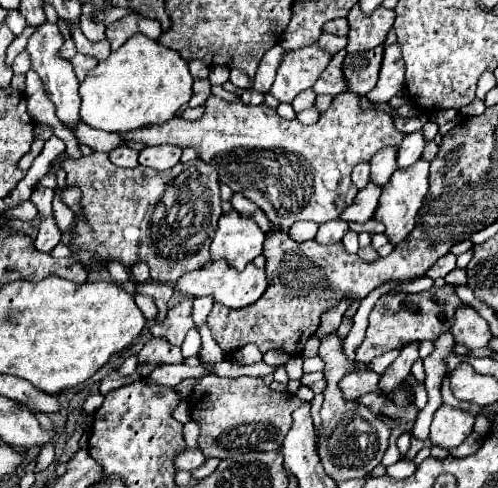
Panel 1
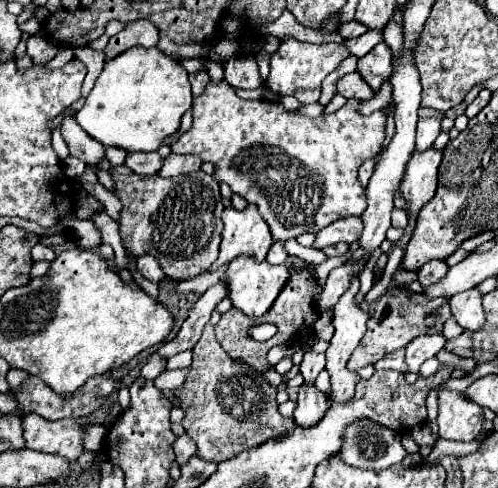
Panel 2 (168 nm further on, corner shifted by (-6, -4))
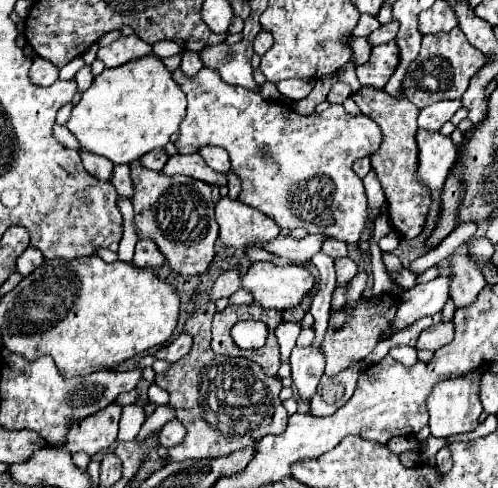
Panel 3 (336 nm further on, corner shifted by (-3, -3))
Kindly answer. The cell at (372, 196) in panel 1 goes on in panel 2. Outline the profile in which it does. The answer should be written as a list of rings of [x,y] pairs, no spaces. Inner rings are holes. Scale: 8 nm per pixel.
[[[359,215],[343,217],[343,219],[337,219],[335,223],[327,225],[323,231],[319,231],[317,233],[317,241],[315,241],[313,247],[321,249],[321,247],[339,243],[339,241],[353,243],[355,239],[359,239],[361,231],[363,231],[363,219]]]

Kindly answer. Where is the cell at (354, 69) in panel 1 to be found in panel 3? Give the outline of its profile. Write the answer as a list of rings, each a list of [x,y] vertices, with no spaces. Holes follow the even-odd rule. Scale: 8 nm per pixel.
[[[388,42],[382,46],[372,48],[372,56],[366,64],[356,68],[358,80],[362,86],[372,86],[372,88],[384,88],[386,82],[392,78],[394,70],[400,64],[400,50],[396,42]]]

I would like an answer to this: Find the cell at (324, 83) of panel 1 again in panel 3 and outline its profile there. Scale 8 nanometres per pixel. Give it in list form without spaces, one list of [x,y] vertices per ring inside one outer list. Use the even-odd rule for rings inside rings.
[[[362,86],[358,94],[352,94],[354,102],[360,106],[364,116],[370,116],[380,128],[382,128],[382,144],[380,148],[370,156],[372,170],[376,172],[384,194],[388,202],[388,216],[392,226],[402,234],[402,238],[412,240],[416,238],[426,224],[428,208],[432,202],[432,192],[430,188],[418,180],[416,170],[418,170],[418,146],[416,146],[416,118],[420,114],[420,108],[412,106],[406,98],[394,98],[386,94],[384,90]]]

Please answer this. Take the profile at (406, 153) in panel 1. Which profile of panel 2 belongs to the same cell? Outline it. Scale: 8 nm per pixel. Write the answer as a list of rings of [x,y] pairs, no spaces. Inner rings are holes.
[[[435,117],[419,119],[419,123],[417,123],[417,151],[427,151],[439,133],[441,133],[439,119],[435,119]]]

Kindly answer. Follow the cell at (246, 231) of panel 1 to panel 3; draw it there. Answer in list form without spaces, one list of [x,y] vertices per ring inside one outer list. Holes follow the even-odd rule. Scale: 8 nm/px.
[[[228,196],[216,204],[216,222],[220,224],[220,242],[230,248],[244,248],[252,240],[268,242],[280,234],[270,216]]]

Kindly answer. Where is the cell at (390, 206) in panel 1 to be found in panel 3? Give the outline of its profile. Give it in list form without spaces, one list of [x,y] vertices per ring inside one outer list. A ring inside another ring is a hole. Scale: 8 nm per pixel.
[[[418,130],[418,178],[428,184],[430,190],[444,186],[450,170],[458,162],[458,146],[450,136],[442,136],[432,130]]]

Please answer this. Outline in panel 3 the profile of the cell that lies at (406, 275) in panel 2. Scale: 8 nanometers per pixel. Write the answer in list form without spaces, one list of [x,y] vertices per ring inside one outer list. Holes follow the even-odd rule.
[[[458,222],[456,228],[440,242],[440,246],[436,246],[432,252],[420,256],[418,260],[414,260],[410,270],[416,272],[416,274],[422,274],[424,270],[440,264],[444,258],[454,254],[462,244],[466,244],[470,238],[474,238],[474,232],[476,232],[476,224],[472,224],[472,222]]]

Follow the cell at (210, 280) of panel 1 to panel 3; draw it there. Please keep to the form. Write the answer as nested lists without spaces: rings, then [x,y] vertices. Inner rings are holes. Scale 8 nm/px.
[[[254,262],[242,278],[242,288],[254,294],[256,304],[272,310],[286,310],[302,304],[314,286],[316,278],[312,272],[296,264],[276,266],[272,262]]]

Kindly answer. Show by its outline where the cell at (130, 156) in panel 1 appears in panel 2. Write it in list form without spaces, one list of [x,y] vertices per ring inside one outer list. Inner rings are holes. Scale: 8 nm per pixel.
[[[139,151],[139,153],[129,153],[127,159],[125,159],[125,165],[139,173],[139,175],[155,175],[161,167],[163,159],[159,157],[159,153],[145,153],[145,151]]]

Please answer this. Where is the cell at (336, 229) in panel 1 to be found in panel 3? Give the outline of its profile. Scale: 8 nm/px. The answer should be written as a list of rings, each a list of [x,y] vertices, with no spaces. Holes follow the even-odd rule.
[[[326,238],[322,242],[322,252],[332,256],[332,258],[340,258],[340,256],[346,256],[346,242],[340,242],[336,238]]]

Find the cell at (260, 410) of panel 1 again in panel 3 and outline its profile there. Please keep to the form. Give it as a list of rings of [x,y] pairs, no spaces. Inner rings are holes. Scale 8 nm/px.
[[[214,302],[202,304],[186,322],[184,332],[192,336],[194,344],[190,352],[180,358],[180,362],[172,364],[164,374],[156,374],[156,384],[164,388],[170,394],[170,408],[176,410],[176,418],[186,426],[186,436],[178,446],[172,446],[168,450],[168,456],[162,460],[162,466],[168,462],[184,462],[184,460],[202,460],[202,458],[218,458],[230,452],[236,452],[268,434],[280,434],[288,422],[288,412],[282,406],[278,394],[282,390],[282,384],[278,378],[266,376],[264,370],[246,358],[230,358],[214,354],[210,348],[210,324],[212,316],[216,312]],[[206,390],[216,392],[218,396],[206,396]]]

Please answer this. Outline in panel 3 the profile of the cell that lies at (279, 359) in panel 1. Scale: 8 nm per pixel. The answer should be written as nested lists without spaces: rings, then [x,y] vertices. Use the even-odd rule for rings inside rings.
[[[280,322],[276,326],[276,338],[280,342],[280,352],[282,352],[282,360],[288,362],[290,360],[290,352],[294,346],[296,346],[296,338],[298,338],[302,328],[300,328],[300,323],[293,322]]]

